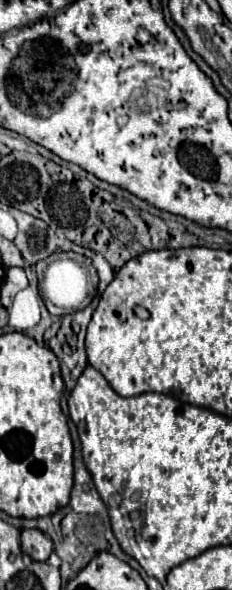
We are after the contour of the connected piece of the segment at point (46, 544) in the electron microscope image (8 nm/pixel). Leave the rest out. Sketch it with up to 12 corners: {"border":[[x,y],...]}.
{"border":[[22,529],[22,551],[46,561],[52,541],[38,529]]}

